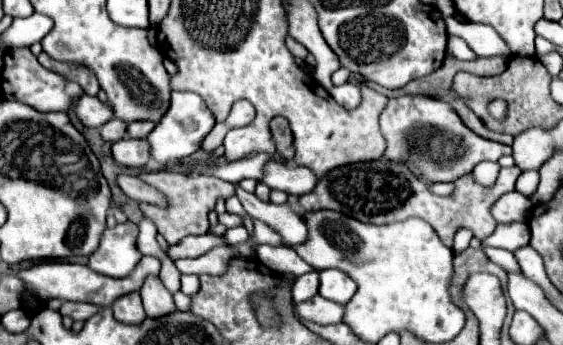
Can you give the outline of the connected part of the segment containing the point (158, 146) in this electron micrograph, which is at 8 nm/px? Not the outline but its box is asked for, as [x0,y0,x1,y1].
[148,92,214,164]

